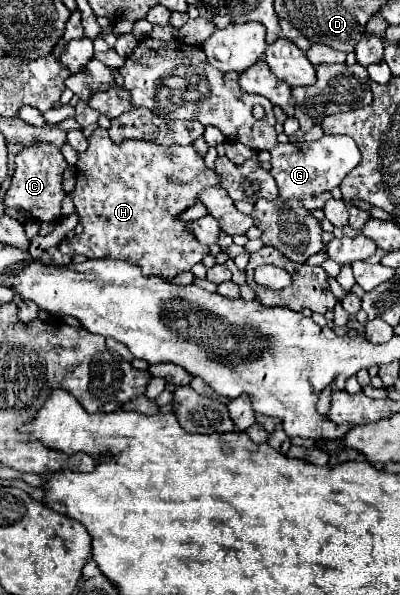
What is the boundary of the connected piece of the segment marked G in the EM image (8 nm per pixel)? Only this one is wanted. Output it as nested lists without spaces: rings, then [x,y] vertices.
[[[324,135],[318,141],[306,143],[278,143],[272,151],[272,177],[278,183],[282,199],[304,199],[324,191],[332,191],[342,183],[342,179],[360,163],[360,149],[346,135]]]

